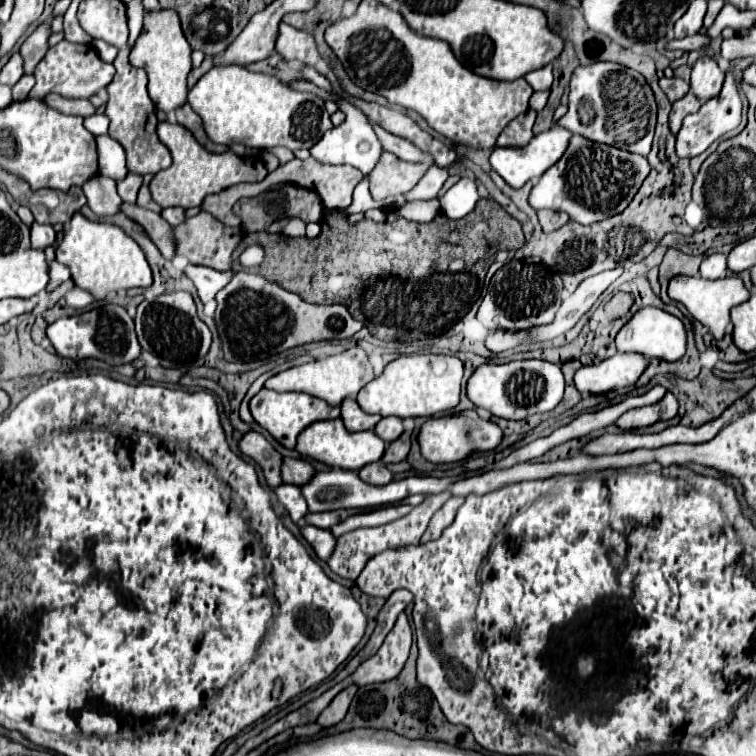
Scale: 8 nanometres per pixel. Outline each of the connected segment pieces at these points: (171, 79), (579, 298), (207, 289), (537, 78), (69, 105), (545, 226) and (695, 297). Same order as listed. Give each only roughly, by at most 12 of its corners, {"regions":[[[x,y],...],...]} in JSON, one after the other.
{"regions":[[[172,10],[144,14],[130,64],[156,110],[188,102],[192,48]],[[624,268],[596,274],[562,302],[556,320],[530,328],[550,340],[576,326]],[[188,264],[184,274],[196,284],[202,302],[230,280],[228,272]],[[552,64],[524,76],[534,90],[550,90]],[[48,94],[44,102],[64,114],[84,118],[96,114],[86,98]],[[538,210],[544,232],[554,232],[570,218],[564,212]],[[674,276],[668,296],[716,340],[750,298],[738,276]]]}

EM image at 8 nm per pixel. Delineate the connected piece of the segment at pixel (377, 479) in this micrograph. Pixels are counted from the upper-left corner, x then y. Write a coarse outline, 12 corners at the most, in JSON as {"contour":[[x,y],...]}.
{"contour":[[384,462],[360,470],[364,482],[382,486],[394,478]]}

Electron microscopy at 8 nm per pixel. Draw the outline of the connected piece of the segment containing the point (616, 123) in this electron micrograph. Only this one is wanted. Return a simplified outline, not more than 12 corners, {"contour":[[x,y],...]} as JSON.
{"contour":[[578,66],[558,126],[650,152],[656,100],[636,70]]}

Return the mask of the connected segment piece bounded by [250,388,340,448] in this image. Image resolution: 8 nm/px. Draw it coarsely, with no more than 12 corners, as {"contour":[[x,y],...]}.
{"contour":[[262,388],[250,412],[286,448],[340,408],[304,392]]}

